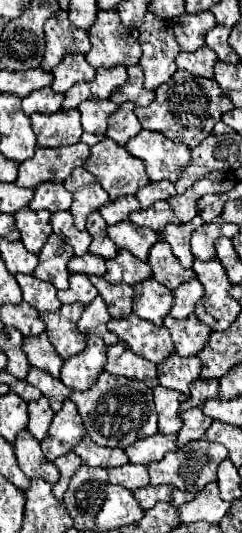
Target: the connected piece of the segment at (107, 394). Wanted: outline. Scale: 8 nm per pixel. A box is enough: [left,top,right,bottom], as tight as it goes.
[69,371,157,447]

